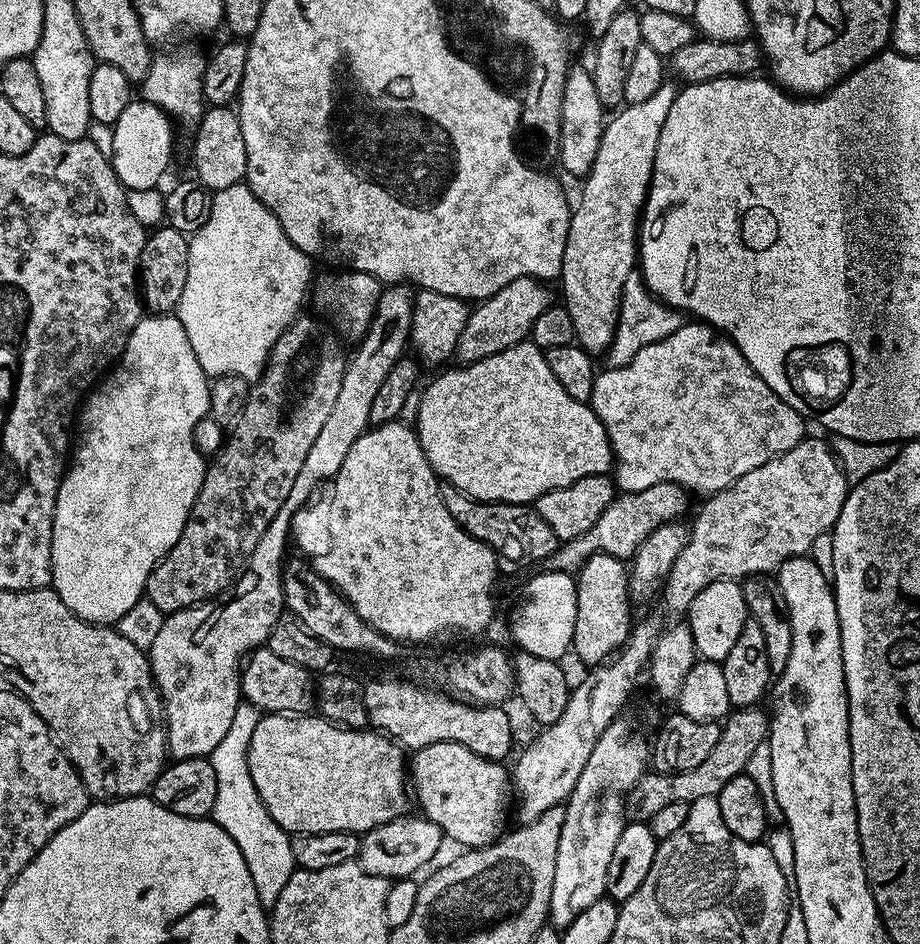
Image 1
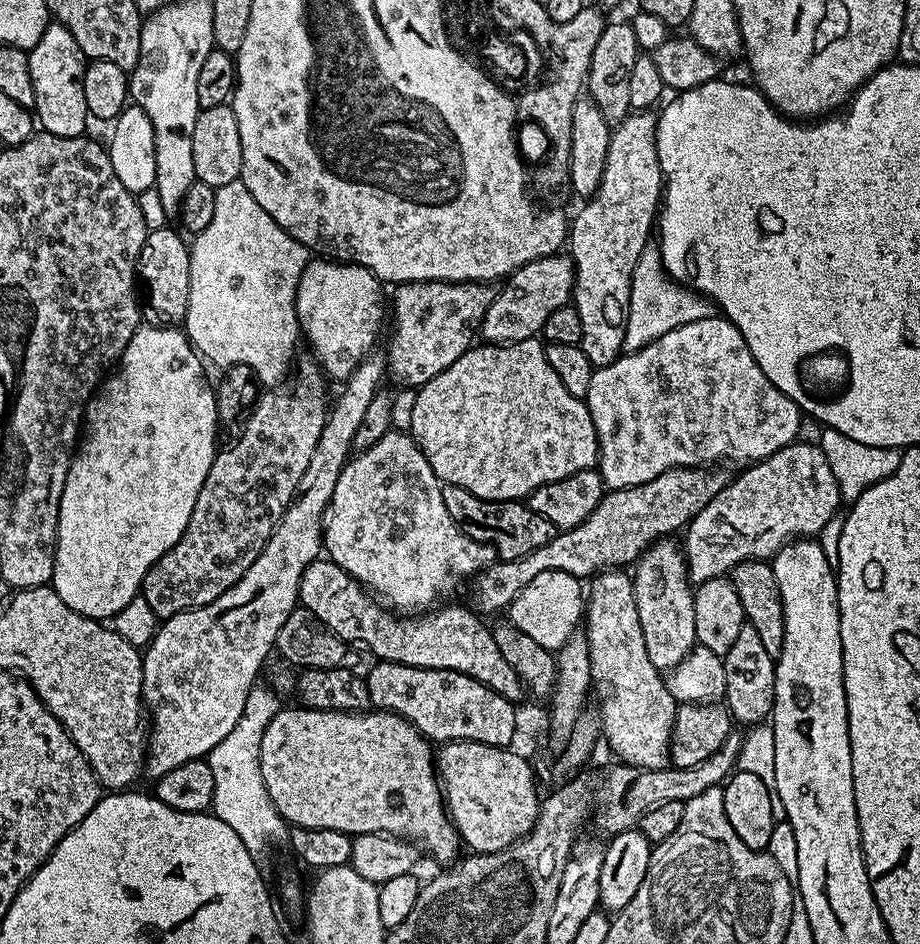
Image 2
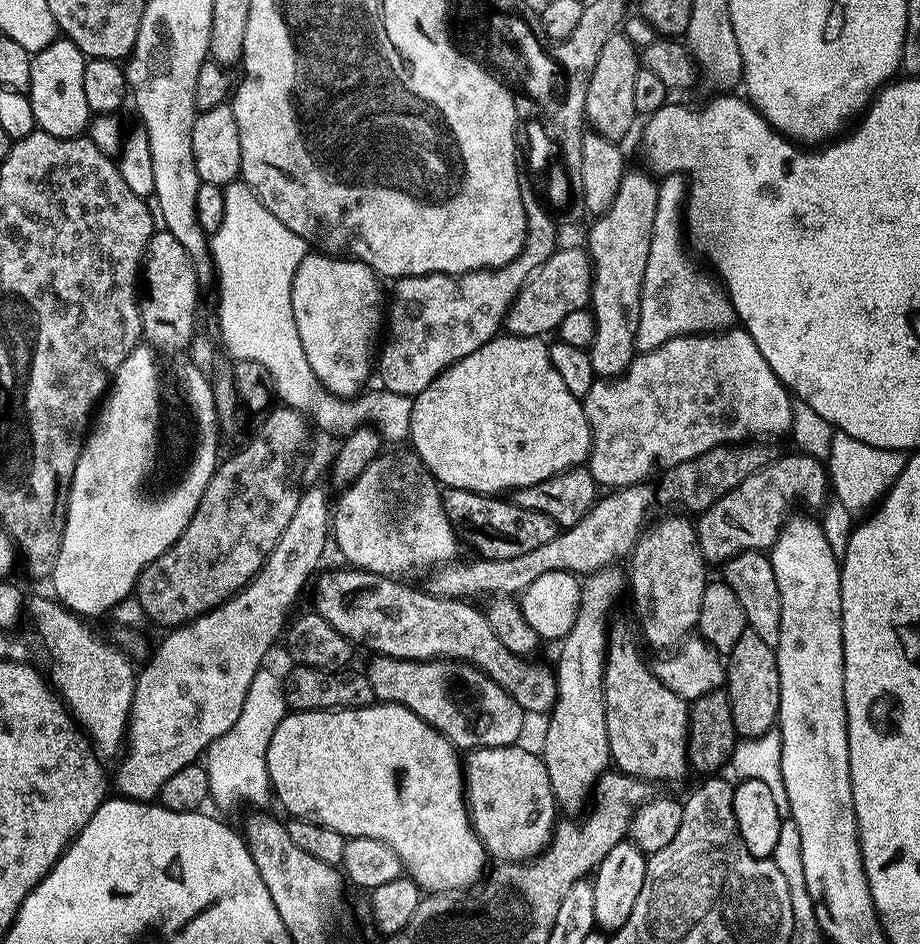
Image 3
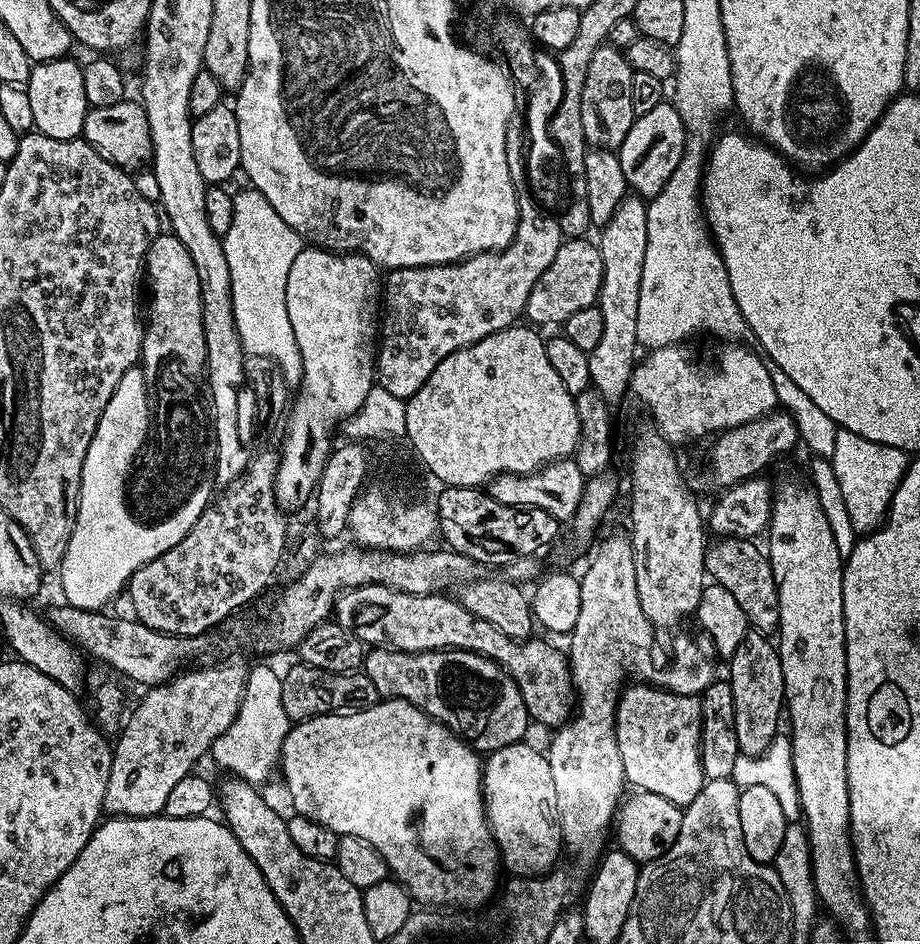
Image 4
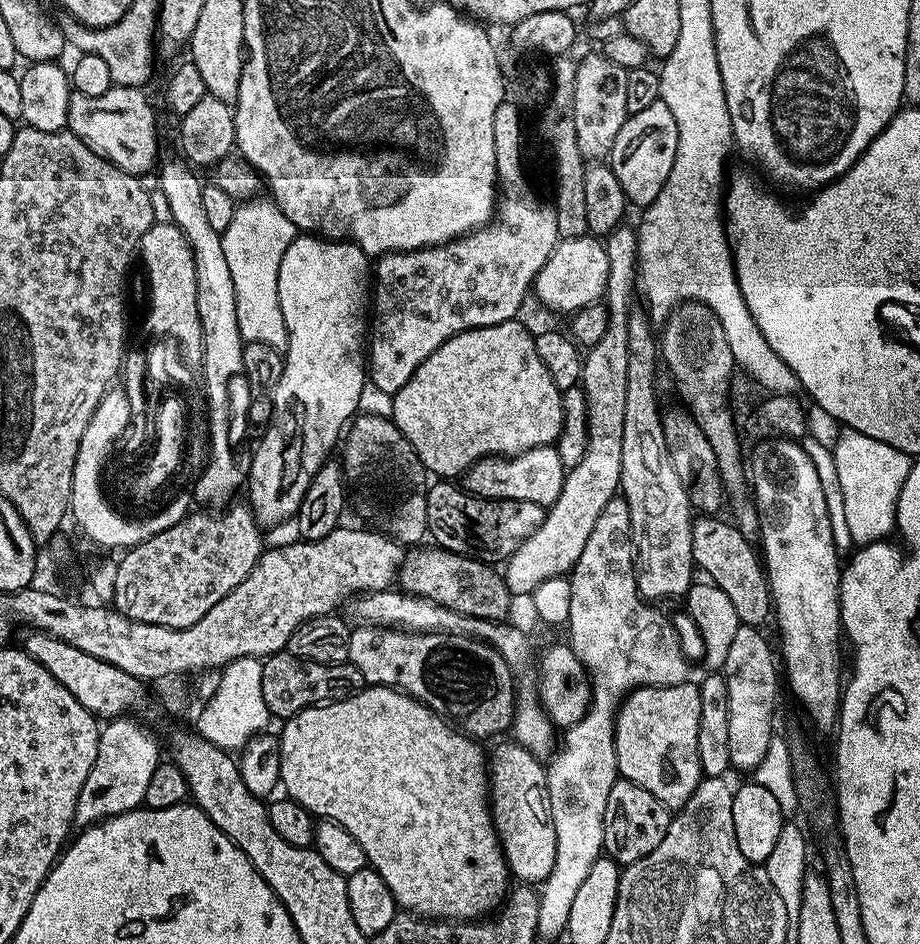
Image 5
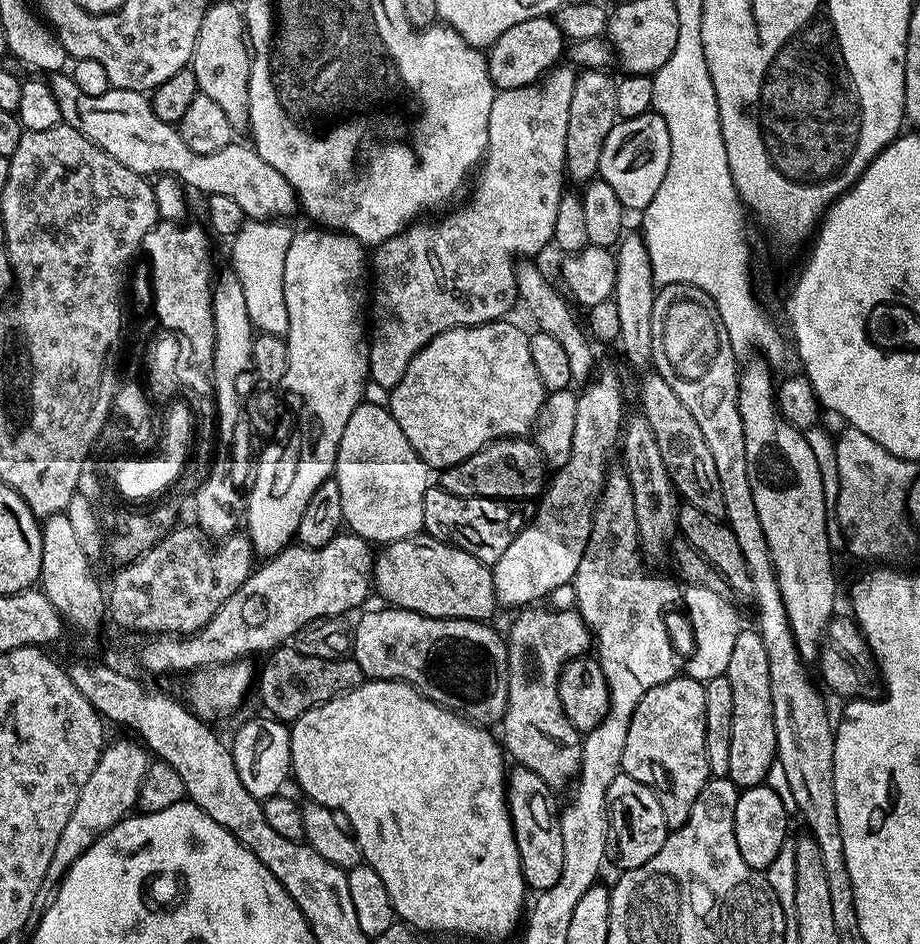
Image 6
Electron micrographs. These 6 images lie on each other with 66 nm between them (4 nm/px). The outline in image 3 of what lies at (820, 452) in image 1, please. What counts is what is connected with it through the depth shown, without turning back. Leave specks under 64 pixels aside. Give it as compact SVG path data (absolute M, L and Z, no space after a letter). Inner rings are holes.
M795 455L773 459L750 473L744 481L703 511L695 531L699 551L705 561L720 562L737 552L771 549L789 515L788 503L791 500L801 496L810 507L816 508L823 502L824 495L829 495L830 481L825 465L812 456Z

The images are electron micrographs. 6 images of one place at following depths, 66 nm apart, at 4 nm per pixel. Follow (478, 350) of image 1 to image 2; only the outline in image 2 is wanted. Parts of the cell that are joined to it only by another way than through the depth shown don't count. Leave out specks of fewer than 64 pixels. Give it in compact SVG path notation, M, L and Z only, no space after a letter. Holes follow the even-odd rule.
M567 255L547 256L545 260L531 260L503 281L504 289L497 291L490 302L490 310L482 318L478 332L489 344L513 344L539 337L546 318L572 299L572 284L576 270Z

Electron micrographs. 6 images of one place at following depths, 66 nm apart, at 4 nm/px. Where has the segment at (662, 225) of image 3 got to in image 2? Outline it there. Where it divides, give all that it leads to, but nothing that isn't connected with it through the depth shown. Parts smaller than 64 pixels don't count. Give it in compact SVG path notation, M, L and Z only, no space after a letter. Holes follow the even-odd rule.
M646 250L634 266L632 275L624 352L642 350L650 342L662 338L662 334L670 334L670 330L678 326L686 326L686 322L698 322L702 318L713 315L713 312L713 305L705 297L685 285L676 283L666 275L664 266L660 262L659 251Z

